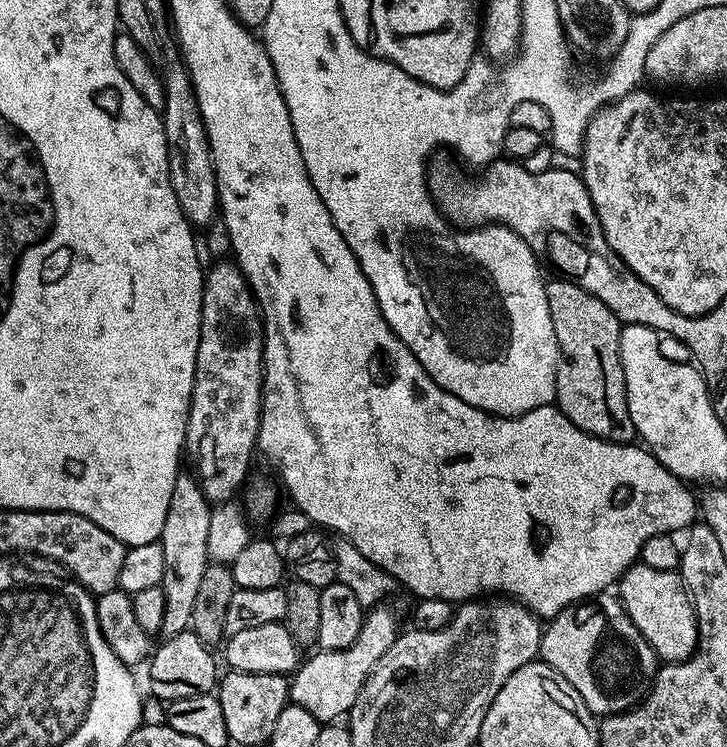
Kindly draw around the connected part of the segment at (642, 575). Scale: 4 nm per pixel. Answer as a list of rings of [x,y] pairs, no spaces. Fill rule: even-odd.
[[[637,562],[620,577],[618,595],[630,622],[638,626],[642,638],[646,638],[661,661],[676,664],[691,658],[700,635],[692,597],[684,589],[679,571],[654,570],[651,566]]]

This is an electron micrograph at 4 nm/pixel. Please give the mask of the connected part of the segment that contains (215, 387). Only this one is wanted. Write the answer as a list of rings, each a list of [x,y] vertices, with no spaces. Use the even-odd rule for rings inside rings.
[[[216,262],[213,268],[207,269],[204,278],[204,293],[202,294],[202,322],[200,323],[200,341],[198,342],[198,354],[196,355],[196,373],[194,374],[194,386],[192,387],[192,401],[188,411],[188,429],[184,439],[186,460],[192,463],[191,471],[200,481],[200,488],[206,494],[211,503],[233,501],[240,487],[245,487],[244,479],[248,476],[248,467],[252,464],[252,452],[257,451],[256,439],[260,429],[260,407],[264,397],[264,321],[258,311],[258,305],[252,294],[252,287],[248,285],[248,279],[240,273],[239,268],[232,262]]]

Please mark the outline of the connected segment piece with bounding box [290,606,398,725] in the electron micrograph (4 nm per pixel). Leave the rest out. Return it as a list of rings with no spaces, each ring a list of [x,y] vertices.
[[[372,606],[365,611],[362,630],[358,630],[358,638],[354,638],[350,646],[342,650],[313,651],[313,656],[309,660],[307,657],[296,671],[291,673],[291,703],[306,710],[306,714],[314,714],[314,718],[320,721],[321,725],[339,721],[351,713],[354,702],[358,702],[358,694],[368,681],[368,675],[392,649],[398,635],[396,616],[384,607]]]

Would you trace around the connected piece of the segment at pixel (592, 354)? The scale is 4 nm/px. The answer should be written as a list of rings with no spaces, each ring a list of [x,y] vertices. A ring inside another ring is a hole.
[[[552,278],[544,285],[546,302],[550,306],[550,322],[554,322],[554,334],[560,351],[560,362],[556,366],[556,398],[555,407],[574,426],[578,426],[586,434],[594,438],[602,438],[615,444],[631,444],[637,439],[636,427],[630,418],[628,399],[626,398],[626,382],[620,357],[621,322],[613,312],[594,294],[586,294],[582,286],[563,278]]]

